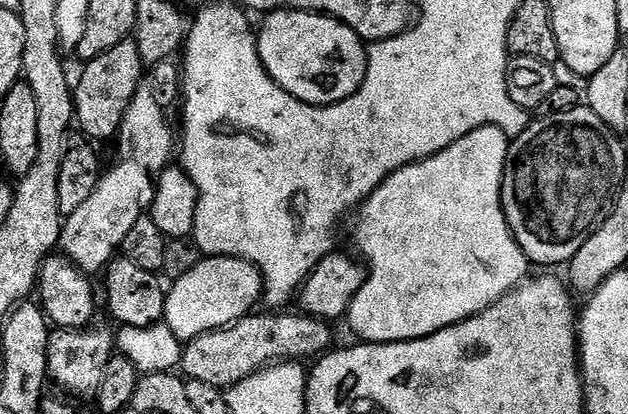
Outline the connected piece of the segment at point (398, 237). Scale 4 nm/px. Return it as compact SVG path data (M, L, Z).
M496 127L477 129L473 133L463 135L441 153L430 155L428 159L420 159L418 163L410 163L394 171L354 212L355 228L352 229L351 235L355 238L355 247L360 251L358 254L365 260L367 270L367 279L357 293L357 297L351 302L349 312L351 327L360 335L358 337L360 340L368 343L407 343L410 339L420 339L426 335L432 335L449 325L457 325L477 313L481 313L486 307L496 303L505 293L509 293L528 278L527 254L519 248L519 242L516 241L515 234L509 229L507 218L503 212L503 170L507 160L508 146L509 136L501 129Z

